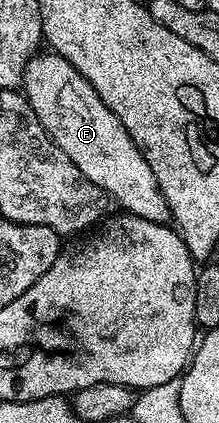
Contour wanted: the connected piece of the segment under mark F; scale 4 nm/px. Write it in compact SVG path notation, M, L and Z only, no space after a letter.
M51 51L31 57L24 68L22 92L42 127L52 136L53 143L70 155L70 163L74 163L90 183L104 190L115 204L117 201L123 212L161 223L169 220L168 204L162 191L156 188L155 181L145 179L133 189L128 186L128 165L143 170L144 159L118 115L102 103L98 91L90 87L88 80L65 57Z

